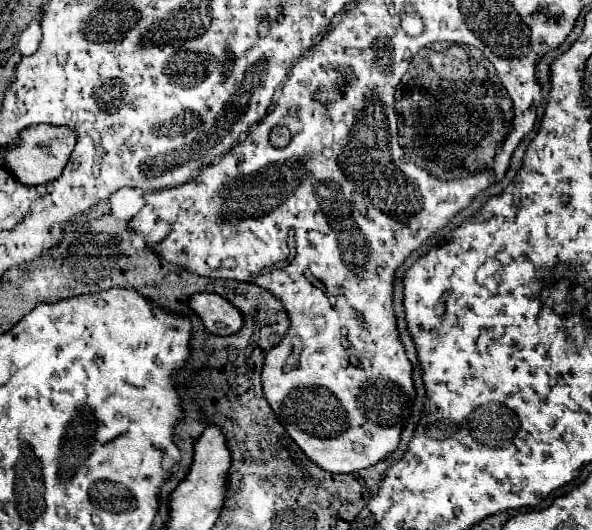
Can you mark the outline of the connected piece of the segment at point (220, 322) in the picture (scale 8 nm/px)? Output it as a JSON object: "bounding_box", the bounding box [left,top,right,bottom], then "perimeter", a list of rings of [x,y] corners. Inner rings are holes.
{"bounding_box":[189,292,245,336],"perimeter":[[[207,292],[195,294],[189,300],[189,306],[201,316],[205,328],[217,336],[235,334],[245,324],[243,312],[217,294],[207,294]]]}

